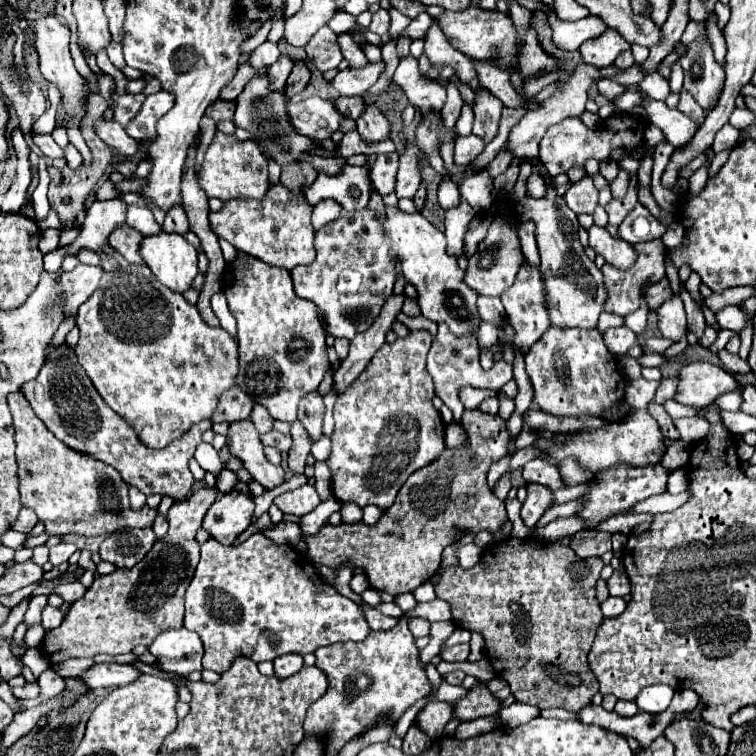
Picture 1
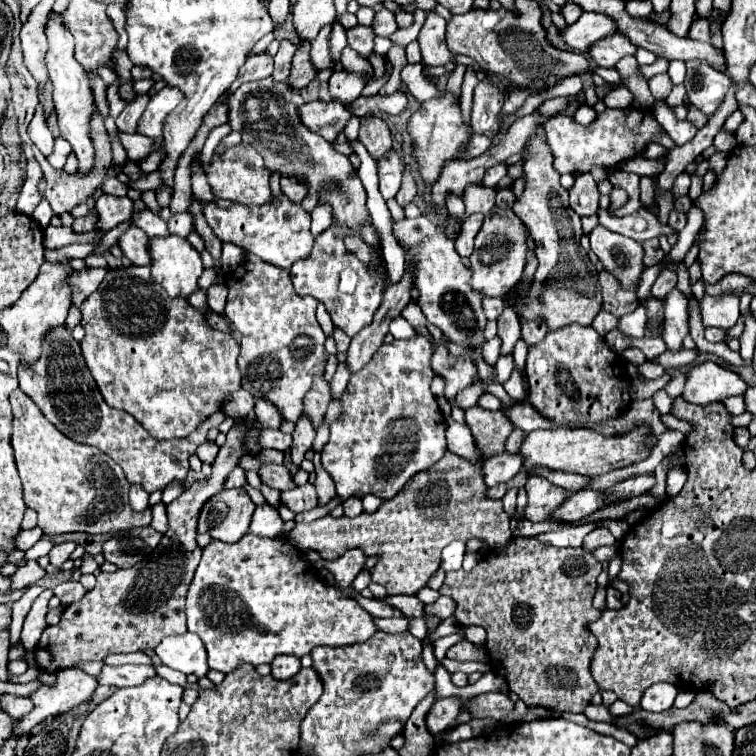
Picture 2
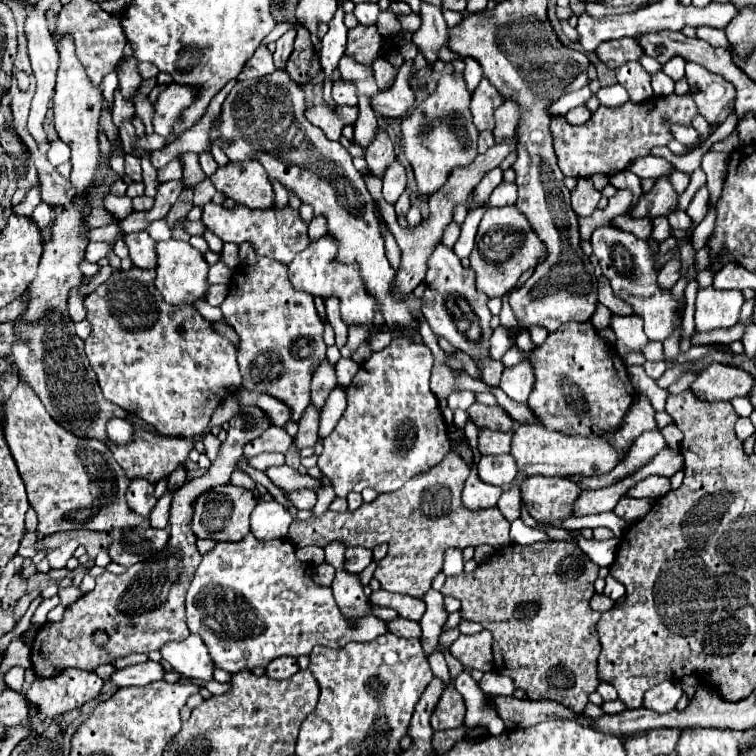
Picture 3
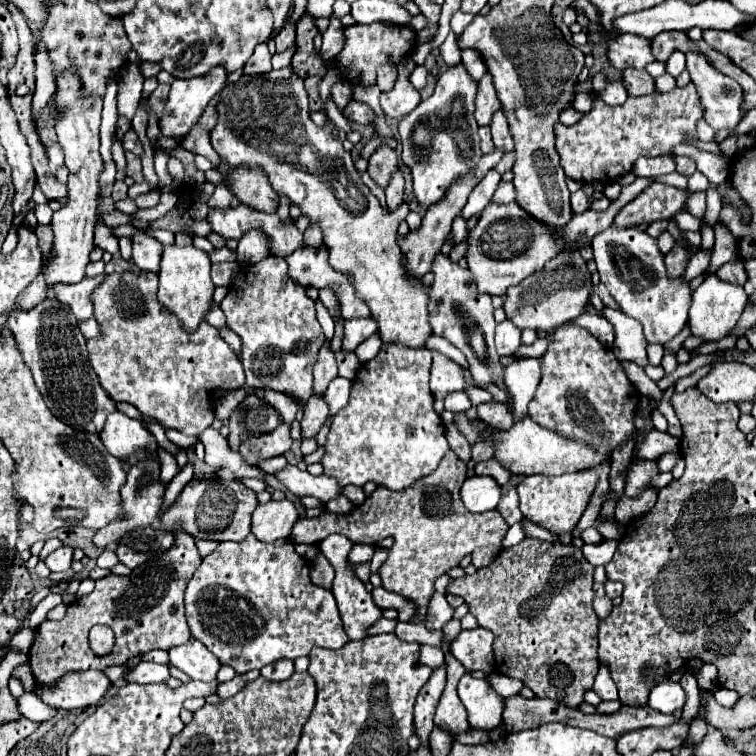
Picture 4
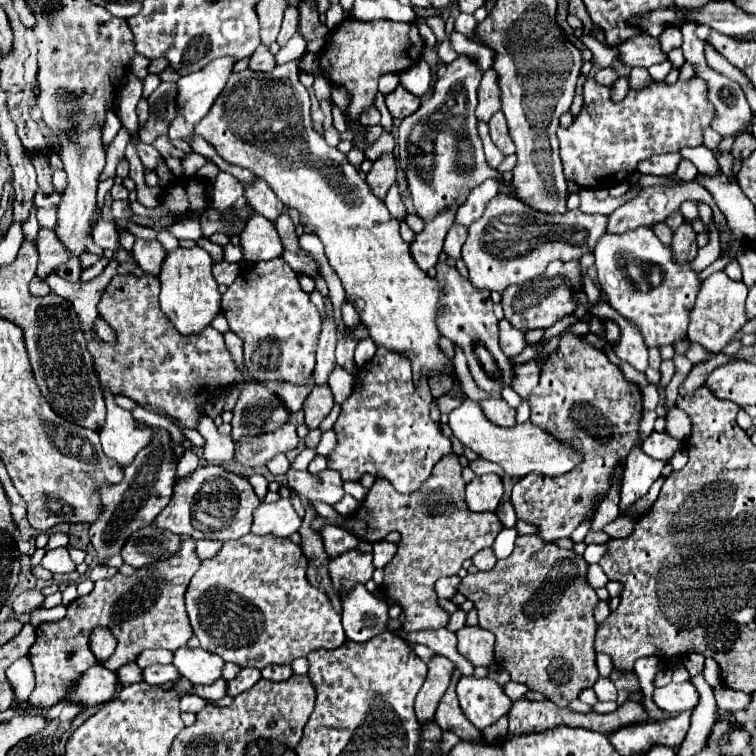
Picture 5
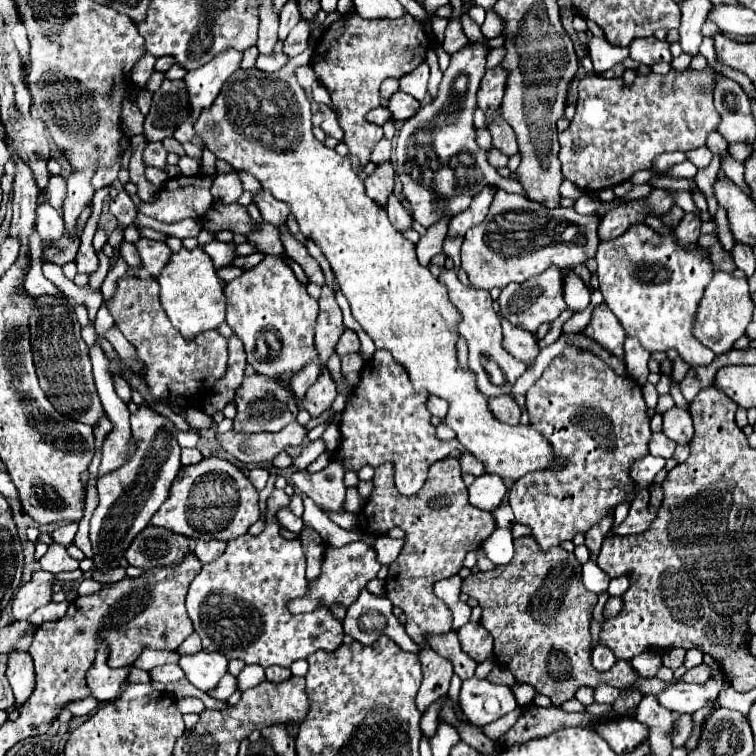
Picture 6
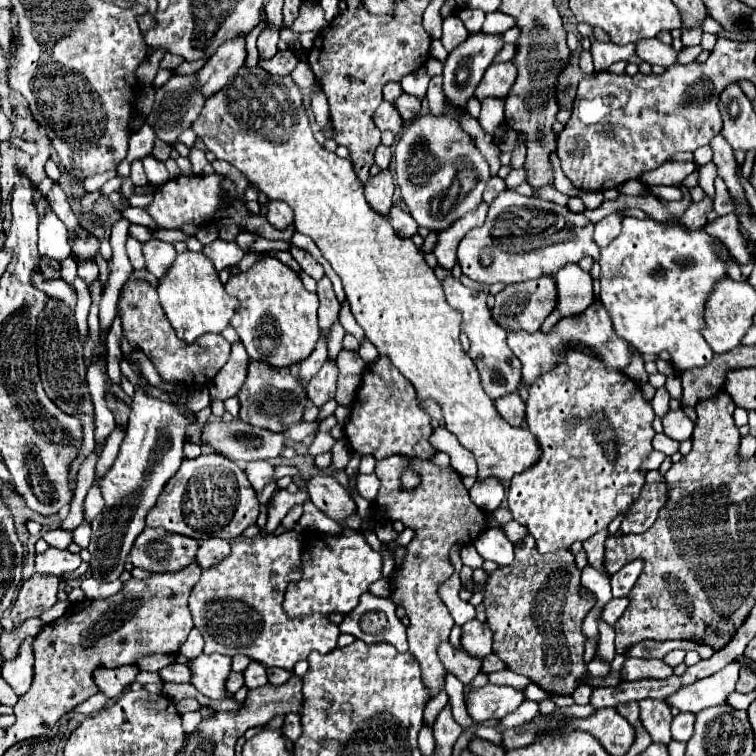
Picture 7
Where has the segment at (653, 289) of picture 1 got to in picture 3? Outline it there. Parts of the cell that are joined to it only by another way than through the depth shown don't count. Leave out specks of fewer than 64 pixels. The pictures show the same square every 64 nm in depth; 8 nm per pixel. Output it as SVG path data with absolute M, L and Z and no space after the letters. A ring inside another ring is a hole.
M674 258L670 260L658 274L658 284L660 288L672 288L680 278L680 260Z

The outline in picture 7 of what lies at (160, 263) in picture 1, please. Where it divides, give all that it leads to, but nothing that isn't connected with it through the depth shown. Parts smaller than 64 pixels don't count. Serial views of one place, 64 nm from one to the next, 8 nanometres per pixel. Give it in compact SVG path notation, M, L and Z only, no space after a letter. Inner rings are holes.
M190 250L178 254L170 272L166 272L162 280L158 280L158 296L172 328L186 344L192 344L196 336L202 336L206 332L222 332L238 306L238 300L232 300L232 296L226 294L212 260L202 252Z

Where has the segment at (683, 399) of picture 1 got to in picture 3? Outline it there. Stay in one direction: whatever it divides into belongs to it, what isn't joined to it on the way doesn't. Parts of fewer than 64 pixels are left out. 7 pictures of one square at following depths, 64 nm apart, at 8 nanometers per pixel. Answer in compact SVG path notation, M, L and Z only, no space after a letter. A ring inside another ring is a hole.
M712 362L696 374L696 380L692 382L690 390L694 392L696 398L706 402L716 402L716 400L730 402L732 398L748 396L752 386L754 378L748 372L734 366Z

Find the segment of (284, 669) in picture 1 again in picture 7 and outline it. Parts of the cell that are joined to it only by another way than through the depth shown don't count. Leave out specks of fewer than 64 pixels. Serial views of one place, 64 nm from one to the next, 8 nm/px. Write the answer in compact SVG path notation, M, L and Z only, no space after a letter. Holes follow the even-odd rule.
M268 668L268 682L274 684L274 686L284 684L290 676L292 676L292 674L286 672L286 670L282 670L282 668Z

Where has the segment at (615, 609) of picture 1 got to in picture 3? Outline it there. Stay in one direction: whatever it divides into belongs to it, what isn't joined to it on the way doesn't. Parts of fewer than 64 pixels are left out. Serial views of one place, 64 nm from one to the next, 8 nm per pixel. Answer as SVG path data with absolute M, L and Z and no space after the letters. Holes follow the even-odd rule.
M610 574L606 576L606 588L604 588L604 594L610 598L610 600L618 600L618 598L622 598L624 596L624 586L618 582L618 580L614 580Z

